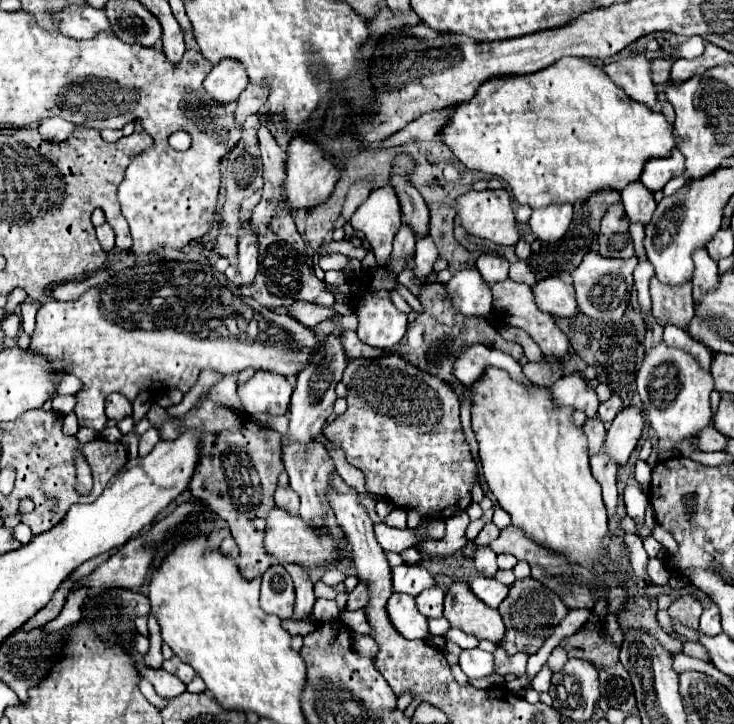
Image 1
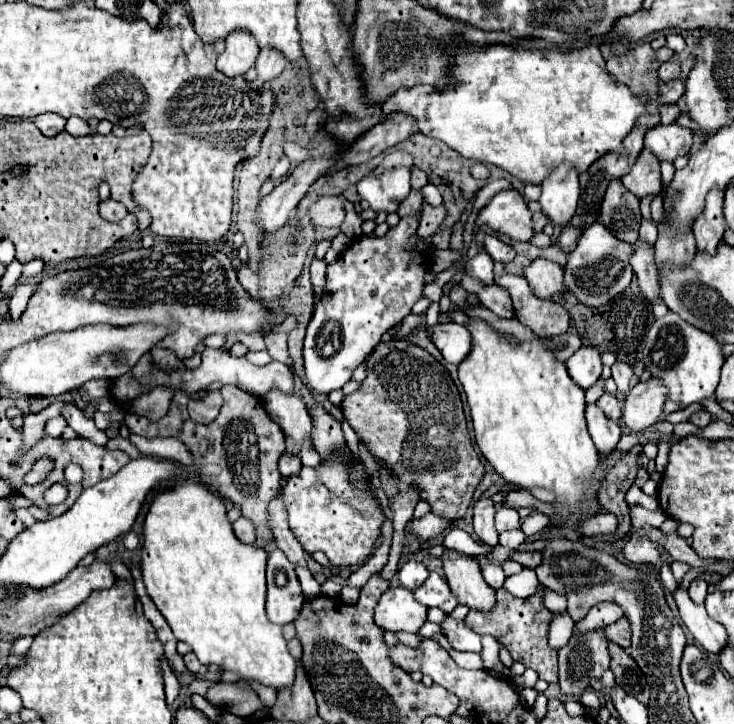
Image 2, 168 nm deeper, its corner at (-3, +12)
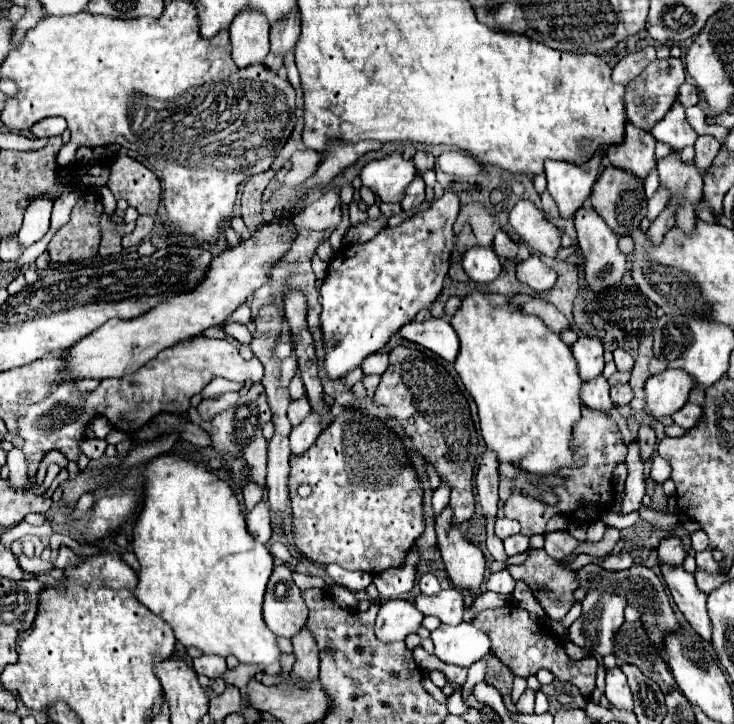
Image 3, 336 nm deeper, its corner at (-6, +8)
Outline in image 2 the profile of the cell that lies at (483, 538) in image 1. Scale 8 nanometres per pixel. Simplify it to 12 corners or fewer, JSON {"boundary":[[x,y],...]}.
{"boundary":[[499,508],[497,532],[519,528],[517,510]]}

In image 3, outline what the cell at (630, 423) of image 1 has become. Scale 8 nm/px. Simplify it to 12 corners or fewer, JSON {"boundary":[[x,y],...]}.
{"boundary":[[682,370],[646,380],[646,414],[670,416],[694,388]]}

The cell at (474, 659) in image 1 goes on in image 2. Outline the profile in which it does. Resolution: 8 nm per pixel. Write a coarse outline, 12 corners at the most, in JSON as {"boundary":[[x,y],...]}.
{"boundary":[[447,616],[441,624],[451,646],[481,652],[479,634]]}

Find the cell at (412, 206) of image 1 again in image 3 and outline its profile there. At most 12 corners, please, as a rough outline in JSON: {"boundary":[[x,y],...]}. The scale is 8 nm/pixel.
{"boundary":[[418,150],[414,164],[420,170],[434,168],[434,154]]}

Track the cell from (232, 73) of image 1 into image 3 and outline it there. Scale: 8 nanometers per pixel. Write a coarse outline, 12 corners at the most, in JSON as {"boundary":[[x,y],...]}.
{"boundary":[[238,12],[232,58],[246,68],[268,54],[266,16]]}

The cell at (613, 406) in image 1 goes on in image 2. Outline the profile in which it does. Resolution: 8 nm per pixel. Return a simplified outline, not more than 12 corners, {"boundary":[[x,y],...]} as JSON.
{"boundary":[[619,362],[611,366],[617,396],[627,394],[633,370]]}

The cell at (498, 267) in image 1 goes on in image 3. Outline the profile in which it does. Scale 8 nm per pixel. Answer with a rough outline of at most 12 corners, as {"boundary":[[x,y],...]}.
{"boundary":[[498,230],[494,252],[500,258],[516,258],[518,244]]}

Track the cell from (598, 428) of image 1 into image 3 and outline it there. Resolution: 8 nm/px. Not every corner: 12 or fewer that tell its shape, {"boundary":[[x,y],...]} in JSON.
{"boundary":[[630,384],[612,386],[616,406],[626,406],[634,398]]}

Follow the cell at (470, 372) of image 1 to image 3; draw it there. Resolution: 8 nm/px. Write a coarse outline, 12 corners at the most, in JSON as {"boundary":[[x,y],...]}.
{"boundary":[[444,318],[410,322],[398,332],[448,362],[460,340]]}

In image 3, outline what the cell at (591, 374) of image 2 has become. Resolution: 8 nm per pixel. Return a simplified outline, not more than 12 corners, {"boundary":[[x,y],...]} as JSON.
{"boundary":[[598,338],[572,344],[582,380],[602,374],[604,350]]}

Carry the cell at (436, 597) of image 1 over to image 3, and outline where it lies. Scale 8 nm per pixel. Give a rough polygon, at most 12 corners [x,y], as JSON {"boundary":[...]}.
{"boundary":[[454,588],[434,596],[418,594],[414,604],[424,616],[444,624],[462,622],[464,602]]}

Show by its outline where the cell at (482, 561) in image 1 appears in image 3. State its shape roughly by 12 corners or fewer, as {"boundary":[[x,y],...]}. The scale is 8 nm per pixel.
{"boundary":[[486,450],[476,474],[484,516],[496,516],[498,456]]}

